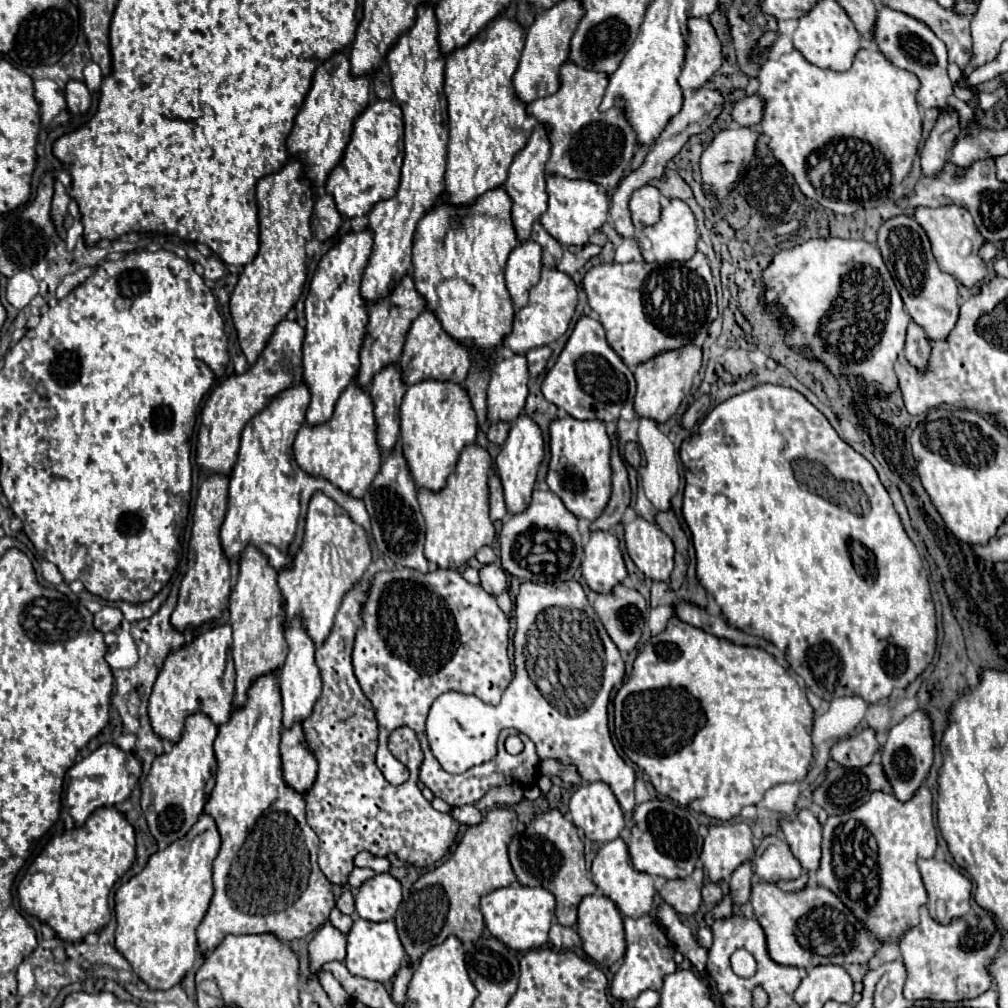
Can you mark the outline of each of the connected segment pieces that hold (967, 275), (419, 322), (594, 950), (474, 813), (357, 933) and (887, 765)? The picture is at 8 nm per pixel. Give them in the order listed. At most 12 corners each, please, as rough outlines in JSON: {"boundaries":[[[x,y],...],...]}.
{"boundaries":[[[958,205],[918,207],[942,271],[966,287],[986,277],[984,239]],[[426,309],[400,357],[408,385],[462,383],[472,351]],[[604,895],[578,905],[584,953],[600,967],[624,957],[622,915]],[[474,805],[454,807],[450,815],[464,825],[482,821],[482,813]],[[358,919],[346,967],[386,983],[406,953],[394,921]],[[916,709],[892,725],[882,767],[900,801],[934,759],[932,719]]]}

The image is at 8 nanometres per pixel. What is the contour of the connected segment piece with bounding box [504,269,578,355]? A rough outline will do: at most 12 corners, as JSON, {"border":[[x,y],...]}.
{"border":[[544,269],[504,347],[524,355],[566,333],[578,291]]}

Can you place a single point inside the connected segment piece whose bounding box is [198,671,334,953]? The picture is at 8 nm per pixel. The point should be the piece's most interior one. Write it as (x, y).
(267, 848)

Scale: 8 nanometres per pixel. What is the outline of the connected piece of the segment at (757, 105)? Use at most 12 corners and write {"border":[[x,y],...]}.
{"border":[[756,95],[736,103],[732,119],[740,127],[762,121],[762,103]]}

